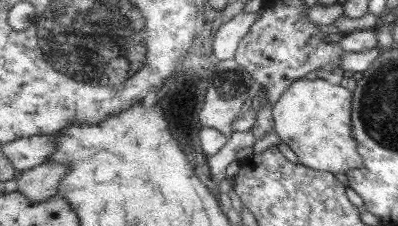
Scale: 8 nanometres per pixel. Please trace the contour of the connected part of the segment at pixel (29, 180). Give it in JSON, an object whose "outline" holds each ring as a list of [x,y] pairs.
{"outline":[[[44,162],[17,174],[16,192],[20,192],[30,203],[44,202],[57,194],[58,181],[66,173],[62,164]]]}

